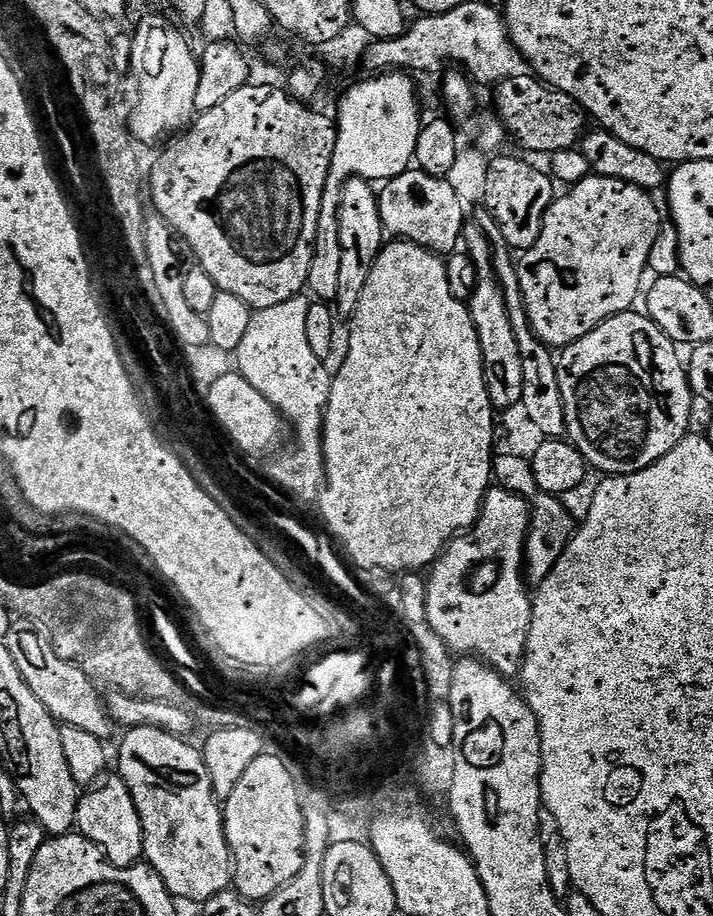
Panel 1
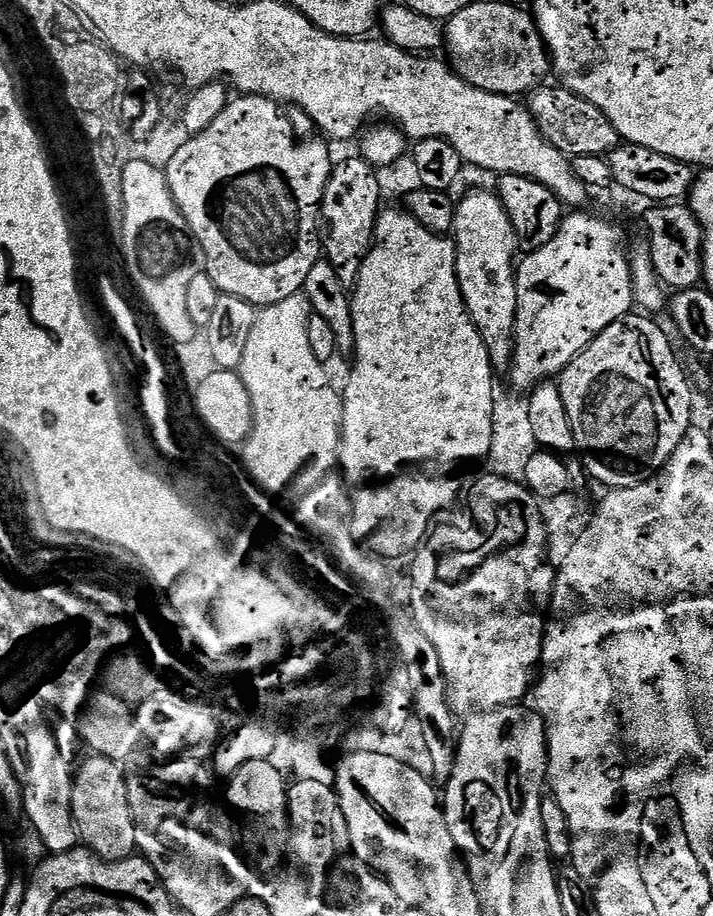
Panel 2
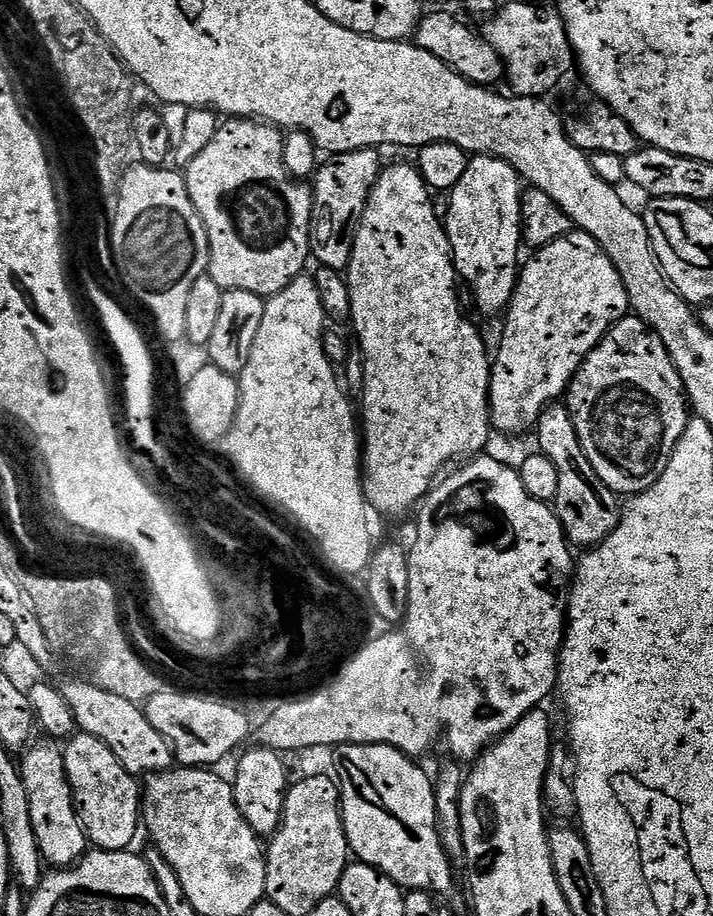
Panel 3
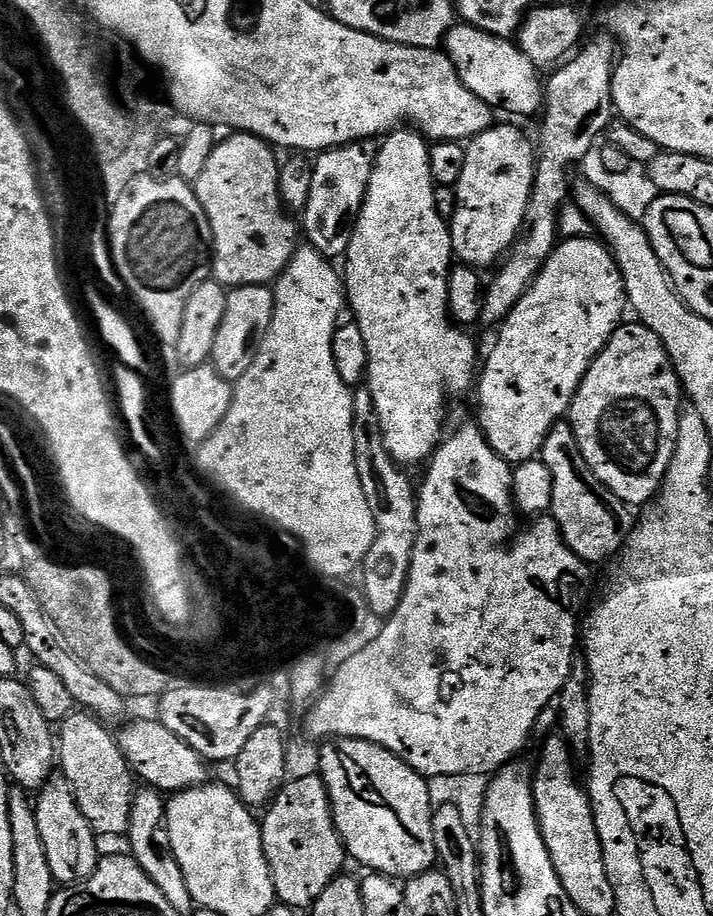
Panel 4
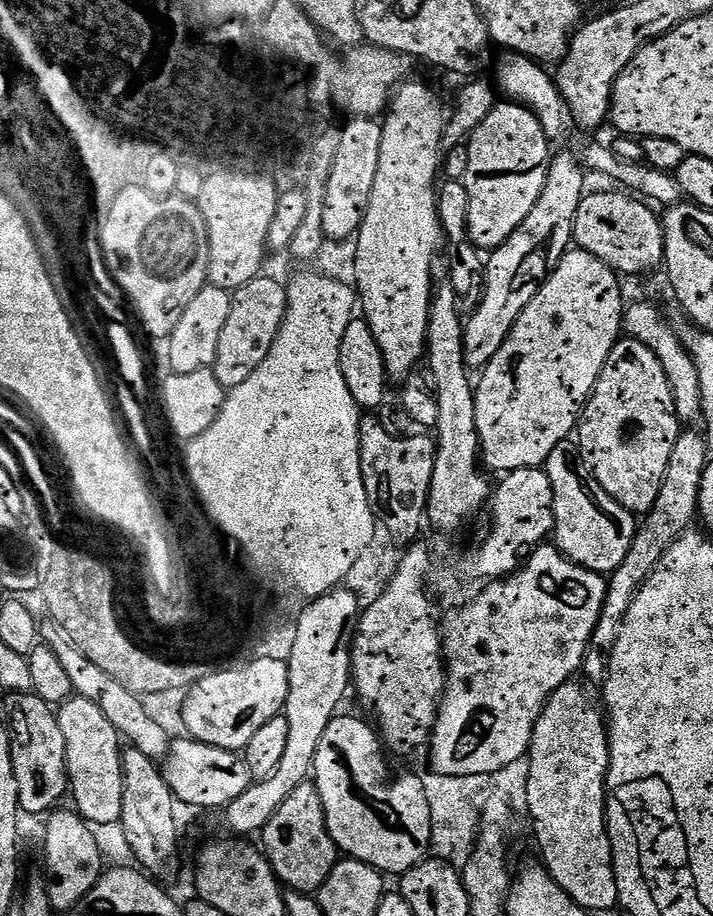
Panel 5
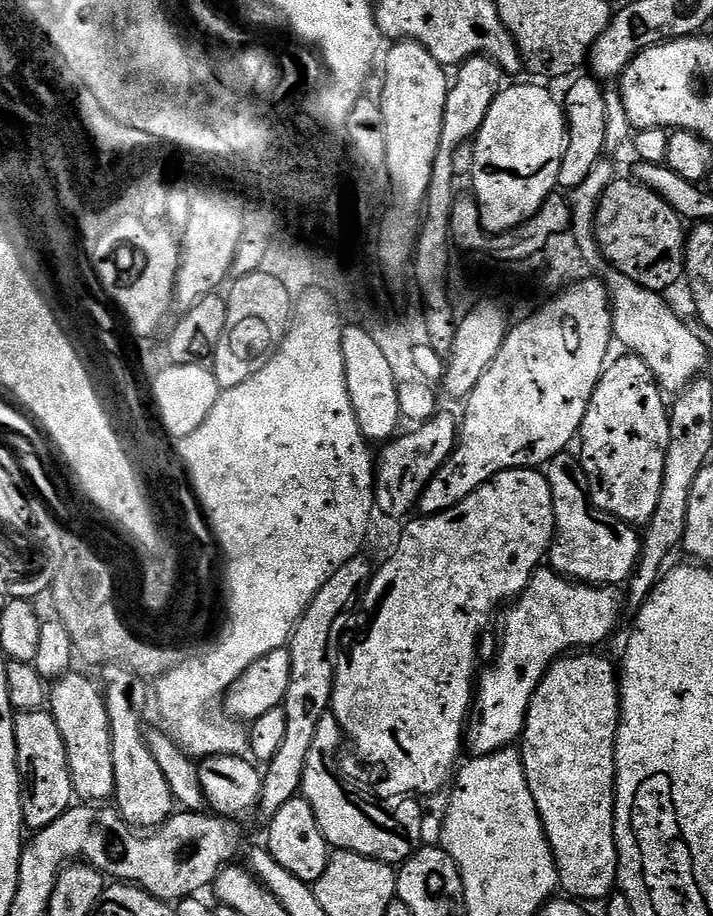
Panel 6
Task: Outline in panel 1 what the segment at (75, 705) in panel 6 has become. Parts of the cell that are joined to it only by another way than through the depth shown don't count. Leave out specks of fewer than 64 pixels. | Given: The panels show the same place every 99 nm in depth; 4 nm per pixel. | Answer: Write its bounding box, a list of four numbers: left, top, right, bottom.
[76,778,144,868]

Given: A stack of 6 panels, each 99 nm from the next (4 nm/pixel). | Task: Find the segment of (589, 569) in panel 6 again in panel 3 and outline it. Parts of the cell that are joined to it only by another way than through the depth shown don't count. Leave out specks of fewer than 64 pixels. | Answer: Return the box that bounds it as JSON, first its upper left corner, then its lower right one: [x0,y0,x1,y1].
[534,402,621,550]

